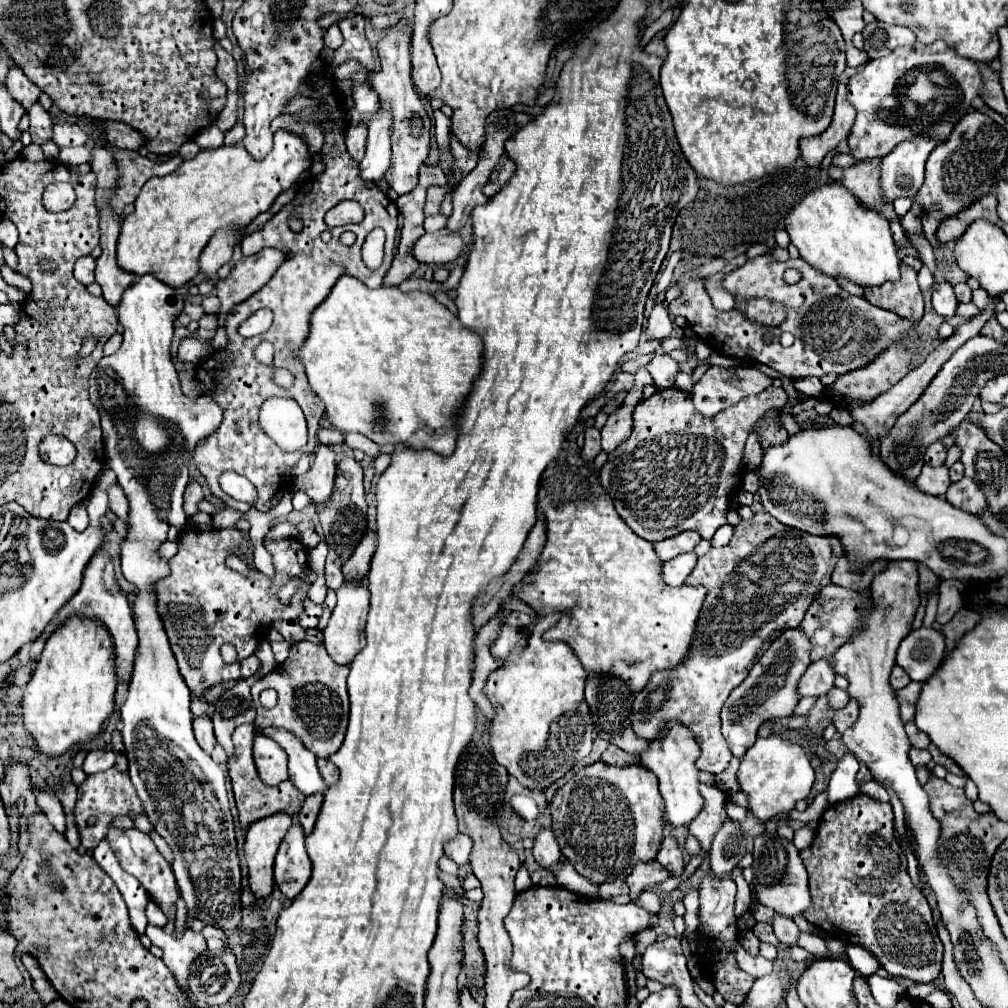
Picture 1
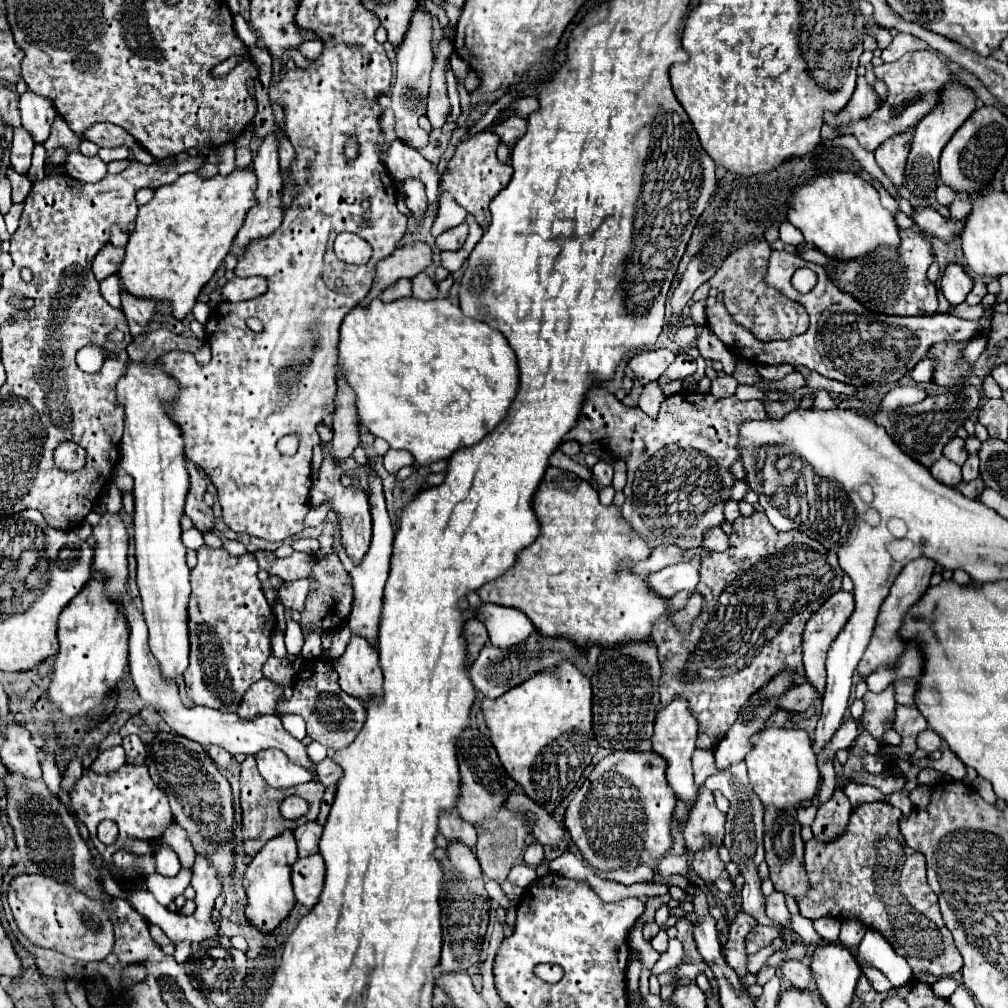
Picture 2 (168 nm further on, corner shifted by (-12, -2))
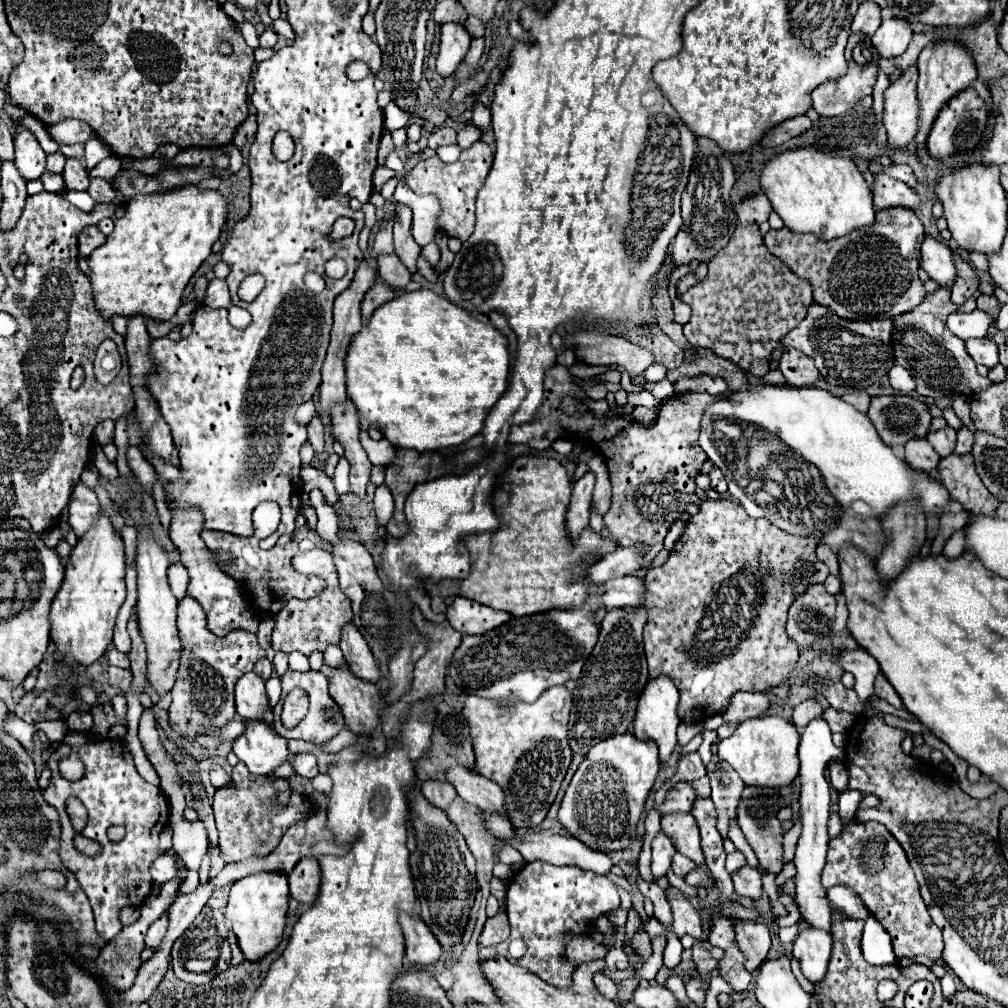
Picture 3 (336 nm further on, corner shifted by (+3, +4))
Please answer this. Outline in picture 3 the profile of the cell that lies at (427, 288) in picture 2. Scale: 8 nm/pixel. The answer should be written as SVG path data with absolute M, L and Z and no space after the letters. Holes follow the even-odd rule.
M392 253L392 255L380 255L378 257L378 275L390 283L392 287L404 287L410 281L410 273L408 269L400 263L400 259Z

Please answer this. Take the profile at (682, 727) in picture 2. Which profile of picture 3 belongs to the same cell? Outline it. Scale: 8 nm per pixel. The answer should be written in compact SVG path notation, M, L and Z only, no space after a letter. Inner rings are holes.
M660 675L656 679L648 679L648 683L644 685L640 699L638 699L638 707L636 707L636 717L634 717L634 735L638 739L652 739L658 743L660 749L660 761L666 763L668 757L672 755L674 747L676 747L676 727L680 723L678 715L676 715L676 707L678 707L678 689L676 685Z

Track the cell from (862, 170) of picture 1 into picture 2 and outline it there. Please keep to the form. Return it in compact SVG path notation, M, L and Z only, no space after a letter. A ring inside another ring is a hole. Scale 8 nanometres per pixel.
M907 131L907 135L897 135L895 139L889 139L875 151L875 161L883 169L883 173L891 179L893 187L899 189L903 185L903 167L907 161L907 151L911 145L913 131Z

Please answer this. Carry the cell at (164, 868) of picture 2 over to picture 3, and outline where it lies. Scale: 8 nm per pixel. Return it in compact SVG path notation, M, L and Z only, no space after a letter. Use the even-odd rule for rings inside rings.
M162 855L152 863L152 879L156 885L164 885L166 881L172 881L176 877L176 861L172 855Z

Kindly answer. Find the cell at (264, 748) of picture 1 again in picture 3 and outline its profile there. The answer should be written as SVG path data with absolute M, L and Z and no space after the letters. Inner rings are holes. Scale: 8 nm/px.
M246 721L246 729L234 741L236 757L246 763L246 767L256 775L270 775L276 767L280 767L288 757L288 739L276 735L276 731L264 721Z

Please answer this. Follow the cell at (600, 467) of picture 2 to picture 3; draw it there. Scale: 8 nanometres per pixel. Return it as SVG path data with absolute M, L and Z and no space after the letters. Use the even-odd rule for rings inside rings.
M586 473L582 479L574 483L566 515L566 531L572 533L572 541L578 539L580 533L588 527L592 489L594 489L594 473Z

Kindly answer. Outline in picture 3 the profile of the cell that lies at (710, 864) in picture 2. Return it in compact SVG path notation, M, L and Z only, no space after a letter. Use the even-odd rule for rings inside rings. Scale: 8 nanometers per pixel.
M668 813L662 815L662 831L670 837L676 851L690 857L696 865L704 863L700 847L700 833L692 813Z

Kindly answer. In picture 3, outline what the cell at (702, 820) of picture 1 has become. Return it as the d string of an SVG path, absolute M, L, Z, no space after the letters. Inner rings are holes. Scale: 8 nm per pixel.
M680 781L680 783L674 783L670 787L664 803L658 805L656 809L660 813L678 813L678 811L686 813L686 811L690 811L694 799L696 799L696 791L688 783L682 783Z

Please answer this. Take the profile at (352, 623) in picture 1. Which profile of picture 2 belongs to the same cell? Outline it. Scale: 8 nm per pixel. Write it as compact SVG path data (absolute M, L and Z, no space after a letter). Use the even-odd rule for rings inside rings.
M357 633L351 635L345 653L333 661L333 669L339 675L341 689L359 697L365 705L371 695L381 691L383 675L377 647Z

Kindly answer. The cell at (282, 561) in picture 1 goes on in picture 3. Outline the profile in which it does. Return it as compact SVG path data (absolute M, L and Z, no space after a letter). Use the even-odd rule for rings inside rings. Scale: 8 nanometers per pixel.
M202 531L200 537L208 545L210 551L226 551L230 553L230 565L226 563L224 573L228 573L232 579L238 581L240 587L248 591L252 599L257 599L257 605L251 605L252 609L260 615L270 614L270 606L276 599L312 599L320 595L326 589L324 579L320 577L308 577L292 567L292 557L298 549L296 541L290 541L288 545L274 545L270 551L264 551L258 547L258 539L252 537L236 537L220 531Z

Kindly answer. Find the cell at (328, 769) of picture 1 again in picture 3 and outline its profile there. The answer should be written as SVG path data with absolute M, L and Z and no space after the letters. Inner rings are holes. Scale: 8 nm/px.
M298 753L298 755L292 755L290 759L290 765L294 767L294 771L302 777L316 777L318 775L318 765L316 765L316 757L312 753Z

